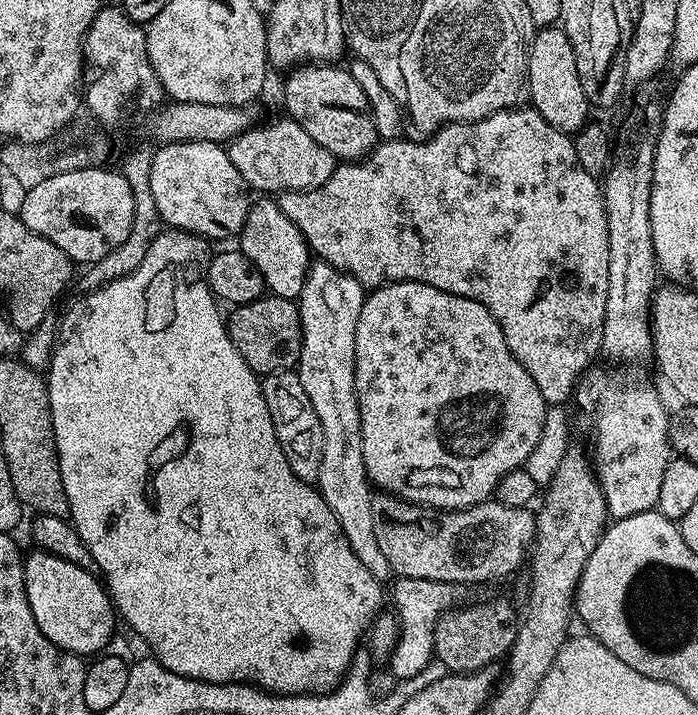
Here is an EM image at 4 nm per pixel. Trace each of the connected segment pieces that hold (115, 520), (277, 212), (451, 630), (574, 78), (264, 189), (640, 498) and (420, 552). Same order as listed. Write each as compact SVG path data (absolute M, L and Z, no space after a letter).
M162 230L158 234L158 238L154 238L154 246L150 246L150 250L146 253L146 258L142 258L142 266L138 266L138 270L134 270L101 288L85 291L83 293L85 296L81 300L73 302L72 312L66 313L61 320L58 320L60 329L56 333L56 347L52 350L52 360L46 369L46 379L50 406L54 410L52 421L54 422L56 449L60 455L62 486L66 486L66 502L70 502L68 515L70 522L78 530L78 538L82 538L82 542L86 542L86 550L90 550L90 558L94 558L96 568L102 577L102 583L107 588L108 595L112 597L112 607L118 613L119 619L123 623L125 620L152 647L151 655L159 664L166 666L166 670L191 680L205 680L208 684L250 684L264 689L265 692L274 692L281 696L331 692L339 686L344 675L351 668L352 661L361 647L374 617L381 611L382 605L380 603L383 600L385 603L386 592L385 589L384 592L380 589L383 587L378 586L374 574L370 574L370 570L366 570L366 566L362 566L362 562L358 562L358 558L354 558L354 550L350 550L350 542L346 542L346 534L342 534L342 526L338 526L338 518L334 518L334 510L330 510L330 506L326 506L319 488L302 482L302 478L298 478L298 474L294 474L294 470L290 470L290 462L286 462L286 454L274 434L274 422L270 418L270 410L266 406L261 377L252 372L250 366L246 366L242 354L238 354L238 350L234 350L234 342L228 333L225 317L223 315L220 317L221 305L208 286L208 261L210 259L208 248L210 248L209 241L202 236L195 236L192 232Z
M260 198L253 203L246 214L246 222L238 237L238 251L246 254L250 262L262 274L265 289L273 296L299 301L302 286L306 282L310 249L304 241L302 230L282 214L279 203L272 198Z
M484 600L481 604L465 603L457 606L450 612L444 613L436 621L436 629L432 635L432 647L435 659L445 664L447 671L452 674L463 674L465 672L477 672L483 668L493 667L497 662L503 661L511 652L516 641L516 629L518 627L518 616L512 613L512 604L508 600Z
M553 26L551 28L541 28L535 33L532 44L528 48L528 95L531 107L536 109L550 126L569 134L575 134L589 123L590 105L586 94L582 90L582 82L578 78L578 66L574 58L574 46L570 46L570 38L564 32L563 27Z
M291 118L276 120L273 124L257 123L255 128L247 128L226 147L230 162L242 174L249 189L260 191L260 194L279 194L282 192L309 192L312 188L322 186L330 174L334 174L337 158L330 150L322 150L298 122Z
M618 366L616 370L610 368L593 367L580 377L580 383L576 386L574 393L574 404L580 407L580 412L584 415L584 420L588 423L588 428L592 431L592 456L590 452L590 460L594 465L596 480L600 483L602 494L606 498L606 506L608 507L608 515L612 520L621 520L622 518L630 518L634 514L642 514L650 512L656 508L658 502L658 494L662 490L662 474L666 474L666 466L670 459L670 445L668 442L668 421L670 419L669 409L664 409L664 400L660 397L658 389L652 385L652 380L644 372L639 372L639 367Z
M391 494L373 495L372 505L374 506L374 535L378 537L378 547L382 549L382 554L386 554L386 562L390 562L393 573L397 577L409 576L410 578L430 578L438 582L454 582L455 584L467 584L475 586L483 580L500 580L503 576L508 576L511 572L516 572L520 568L520 563L525 563L530 549L533 547L536 538L536 518L528 508L515 508L514 506L502 506L496 499L483 500L480 504L475 504L469 508L458 508L455 510L444 510L439 514L428 514L424 516L425 509L418 504L409 504L408 501L400 499L399 496Z

